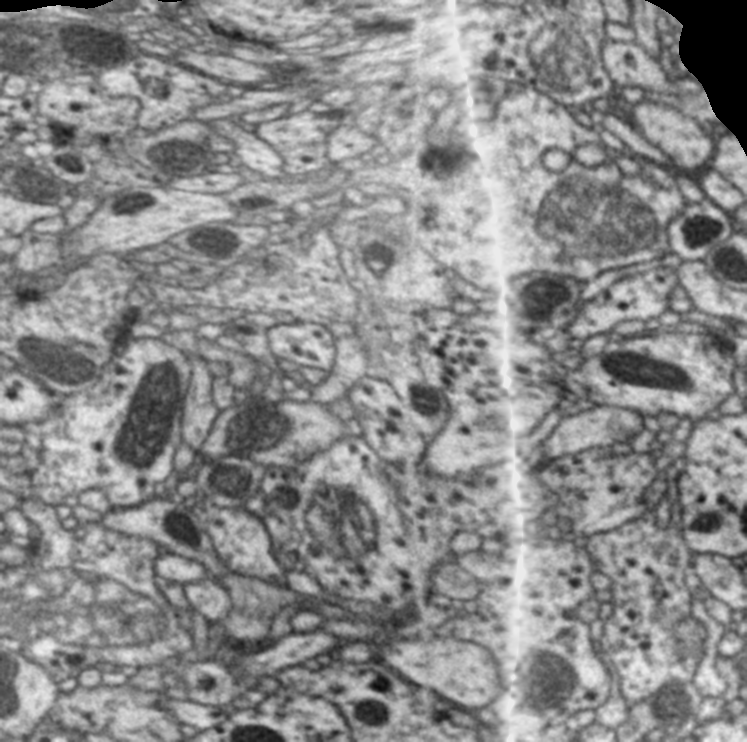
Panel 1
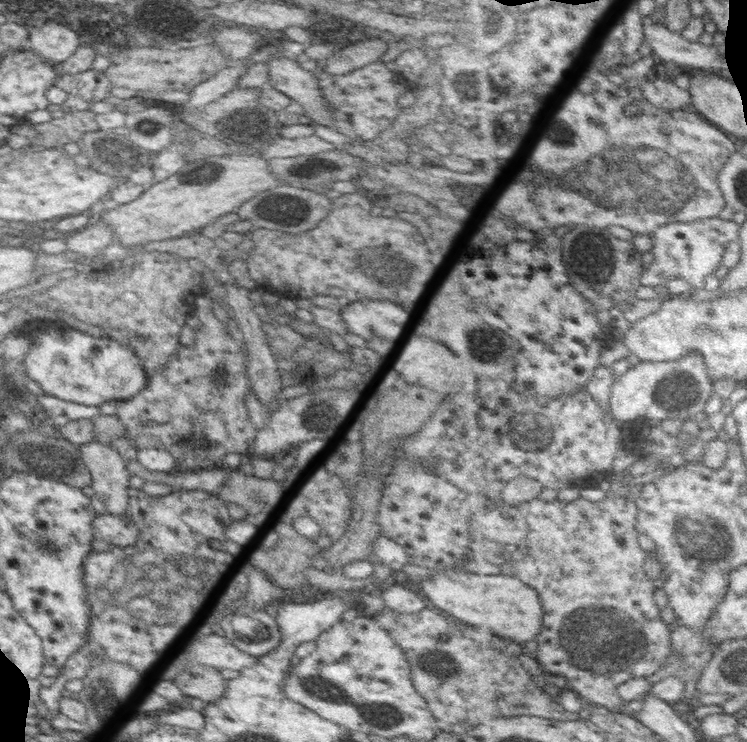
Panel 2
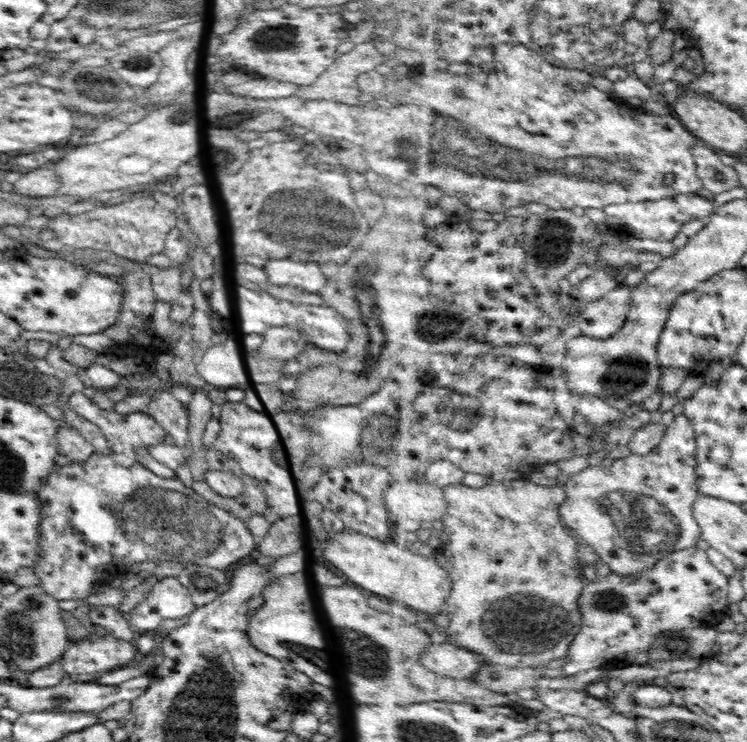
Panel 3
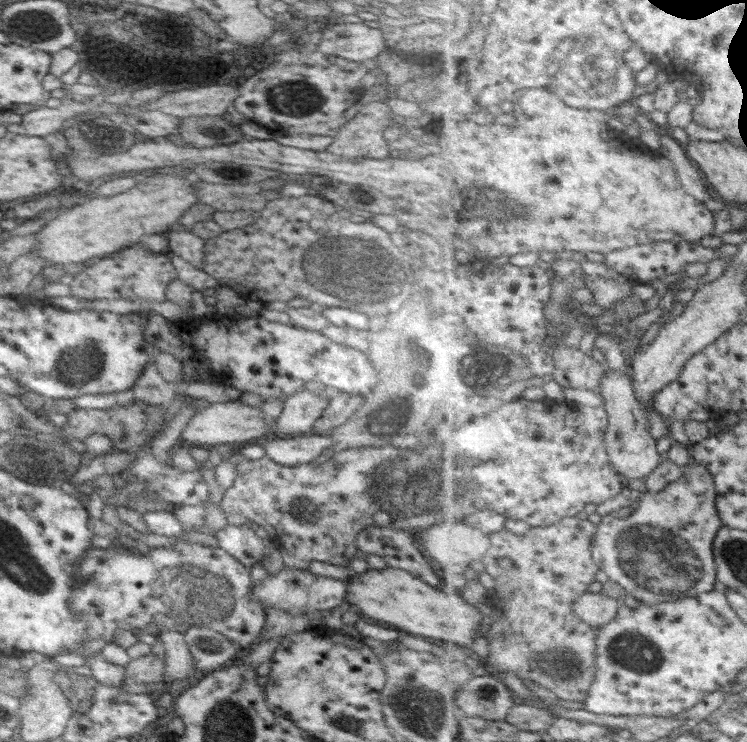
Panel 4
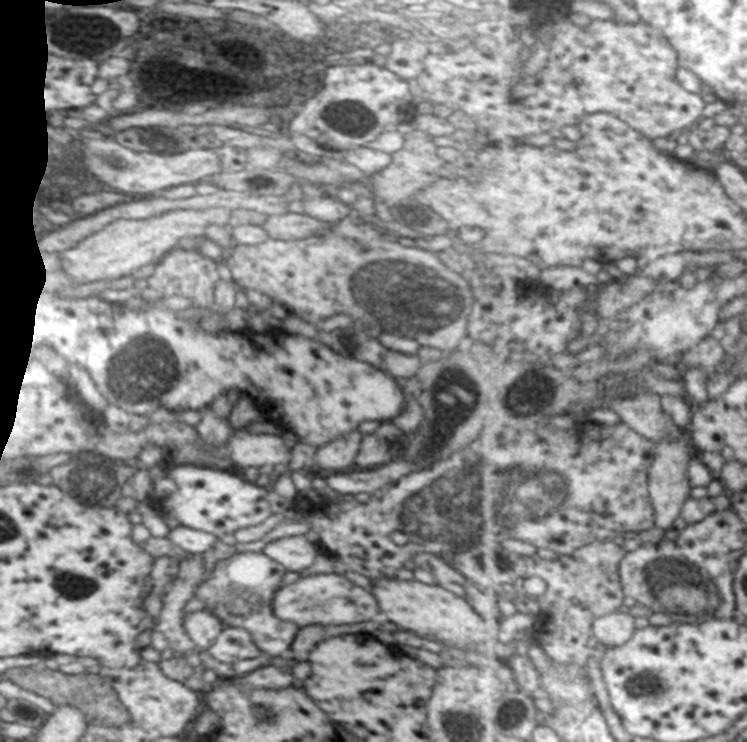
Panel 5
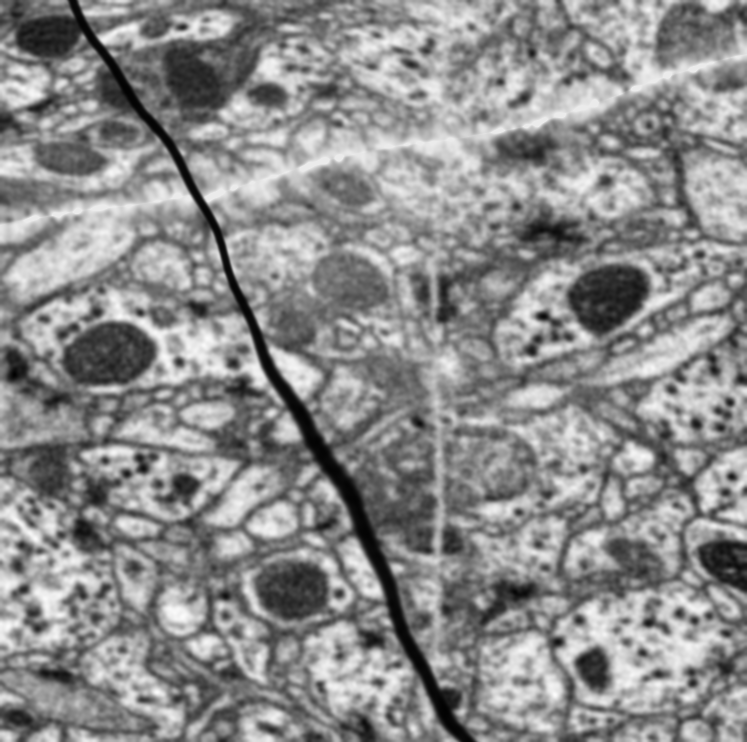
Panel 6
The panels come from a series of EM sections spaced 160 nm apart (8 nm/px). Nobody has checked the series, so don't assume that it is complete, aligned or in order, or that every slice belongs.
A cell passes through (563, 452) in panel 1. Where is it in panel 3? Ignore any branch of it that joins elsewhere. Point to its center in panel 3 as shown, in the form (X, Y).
(625, 368)

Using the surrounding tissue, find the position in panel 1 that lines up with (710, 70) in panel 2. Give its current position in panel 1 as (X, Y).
(664, 116)

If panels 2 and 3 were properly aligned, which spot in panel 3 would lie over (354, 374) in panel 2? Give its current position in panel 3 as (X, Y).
(264, 325)

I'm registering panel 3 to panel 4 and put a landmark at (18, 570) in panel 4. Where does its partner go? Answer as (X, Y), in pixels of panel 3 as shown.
(4, 491)

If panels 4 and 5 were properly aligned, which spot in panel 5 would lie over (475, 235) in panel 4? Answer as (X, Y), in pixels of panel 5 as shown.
(536, 253)

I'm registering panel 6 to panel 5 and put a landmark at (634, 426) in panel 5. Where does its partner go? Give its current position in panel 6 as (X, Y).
(579, 403)

